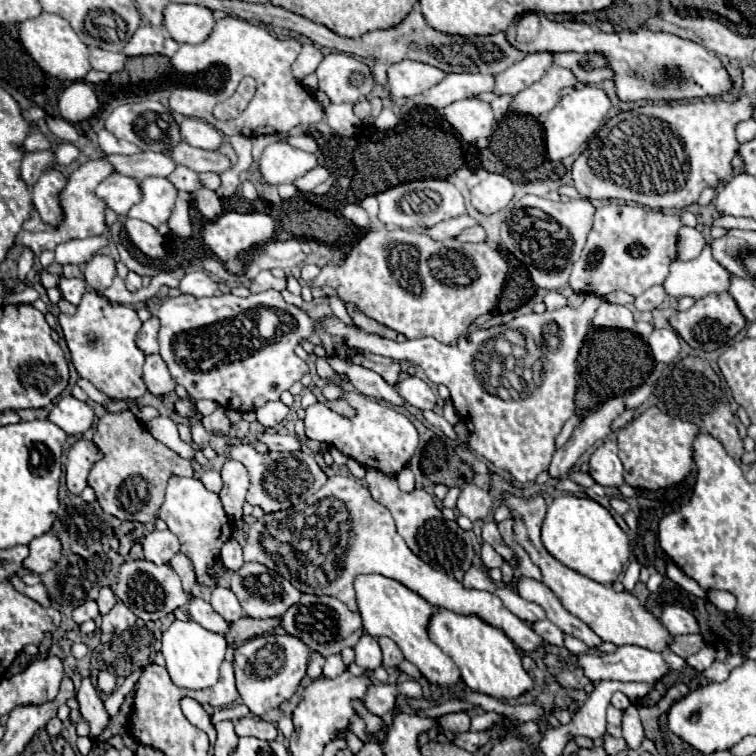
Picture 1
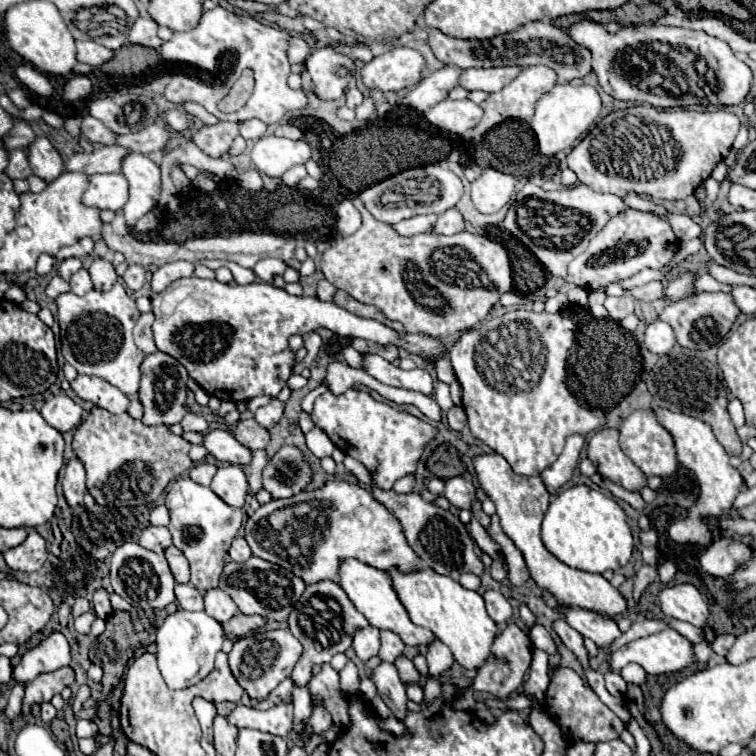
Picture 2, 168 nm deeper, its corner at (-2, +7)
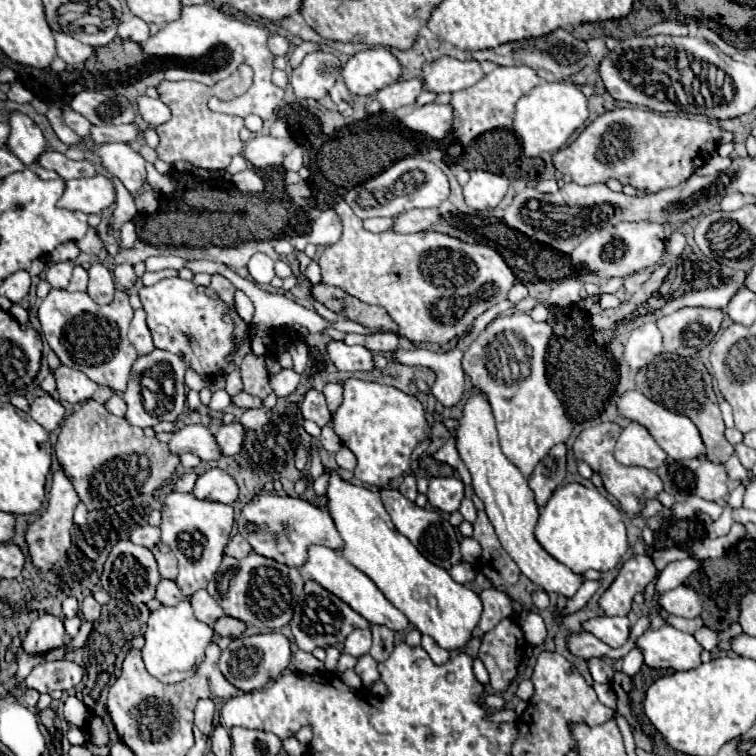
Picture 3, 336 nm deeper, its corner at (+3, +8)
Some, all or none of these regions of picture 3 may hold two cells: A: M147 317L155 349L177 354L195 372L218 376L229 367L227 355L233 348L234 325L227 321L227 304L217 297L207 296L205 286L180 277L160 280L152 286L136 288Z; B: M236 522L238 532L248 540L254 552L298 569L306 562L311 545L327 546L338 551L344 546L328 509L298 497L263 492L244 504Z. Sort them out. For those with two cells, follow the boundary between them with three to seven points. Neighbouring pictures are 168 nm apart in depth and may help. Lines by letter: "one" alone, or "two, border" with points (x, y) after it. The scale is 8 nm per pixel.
A: one
B: one

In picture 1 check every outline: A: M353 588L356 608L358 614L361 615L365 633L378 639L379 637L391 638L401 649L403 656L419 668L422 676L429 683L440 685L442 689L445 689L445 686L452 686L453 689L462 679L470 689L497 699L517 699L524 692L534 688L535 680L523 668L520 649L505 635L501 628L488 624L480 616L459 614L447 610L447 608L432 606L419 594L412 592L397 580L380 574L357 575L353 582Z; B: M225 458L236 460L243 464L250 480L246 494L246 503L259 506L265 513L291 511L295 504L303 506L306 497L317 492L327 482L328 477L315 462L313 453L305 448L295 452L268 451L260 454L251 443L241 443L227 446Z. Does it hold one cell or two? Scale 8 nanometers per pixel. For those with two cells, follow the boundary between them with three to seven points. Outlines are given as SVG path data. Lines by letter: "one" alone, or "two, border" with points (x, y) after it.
A: two, border (435, 607), (427, 621), (426, 631), (428, 637), (455, 664), (461, 678)
B: one

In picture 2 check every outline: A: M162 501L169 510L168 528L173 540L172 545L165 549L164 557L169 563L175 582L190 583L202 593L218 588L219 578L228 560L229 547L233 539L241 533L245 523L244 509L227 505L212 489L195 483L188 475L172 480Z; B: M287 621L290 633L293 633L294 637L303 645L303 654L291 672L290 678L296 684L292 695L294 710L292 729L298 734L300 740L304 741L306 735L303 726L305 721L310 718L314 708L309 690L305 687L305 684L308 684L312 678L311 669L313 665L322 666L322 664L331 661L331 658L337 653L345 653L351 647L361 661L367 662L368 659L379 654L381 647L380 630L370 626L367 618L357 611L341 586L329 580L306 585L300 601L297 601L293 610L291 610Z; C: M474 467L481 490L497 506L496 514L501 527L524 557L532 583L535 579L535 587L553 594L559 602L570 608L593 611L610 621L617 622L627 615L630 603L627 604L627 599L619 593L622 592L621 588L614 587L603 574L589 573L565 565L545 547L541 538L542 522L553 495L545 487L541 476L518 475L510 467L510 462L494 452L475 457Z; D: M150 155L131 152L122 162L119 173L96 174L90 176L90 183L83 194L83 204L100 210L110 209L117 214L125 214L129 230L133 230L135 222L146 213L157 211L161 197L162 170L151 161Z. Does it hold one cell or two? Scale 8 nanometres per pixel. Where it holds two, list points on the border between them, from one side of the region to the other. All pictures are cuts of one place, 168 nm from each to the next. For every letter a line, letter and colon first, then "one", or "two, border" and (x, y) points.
A: two, border (172, 545), (176, 546), (188, 561), (190, 582)
B: two, border (369, 626), (360, 628), (352, 636), (352, 646)
C: one
D: two, border (121, 172), (128, 186), (128, 198), (122, 206), (121, 212)

